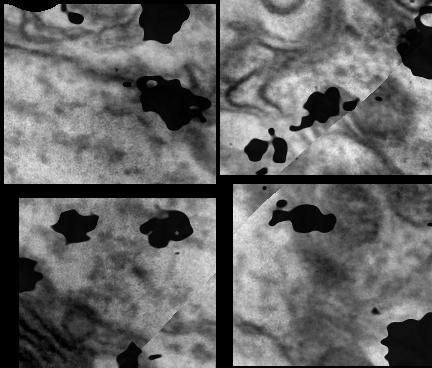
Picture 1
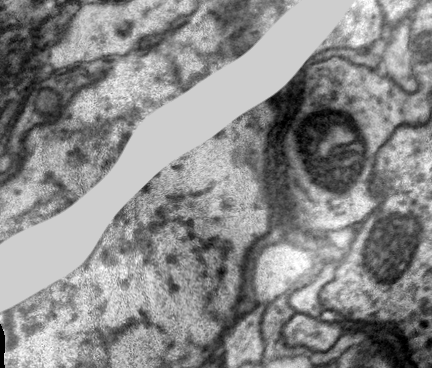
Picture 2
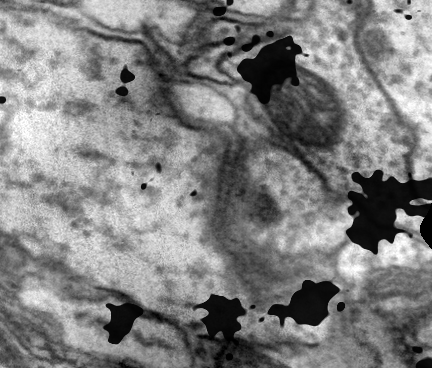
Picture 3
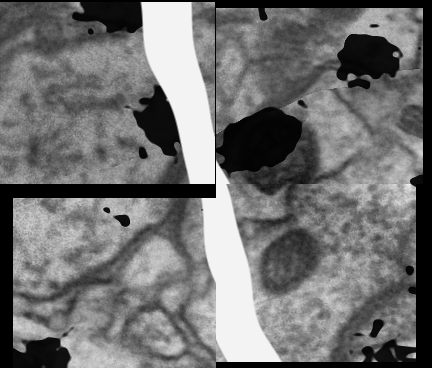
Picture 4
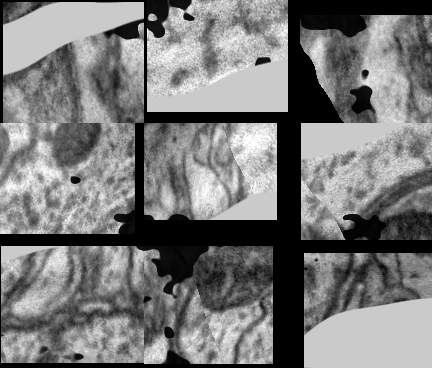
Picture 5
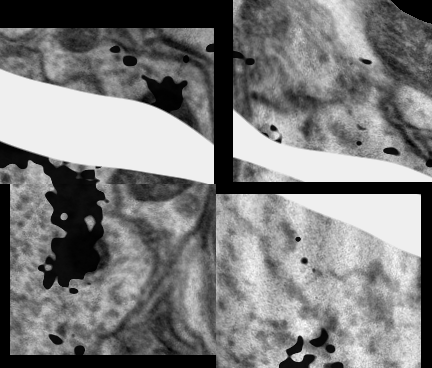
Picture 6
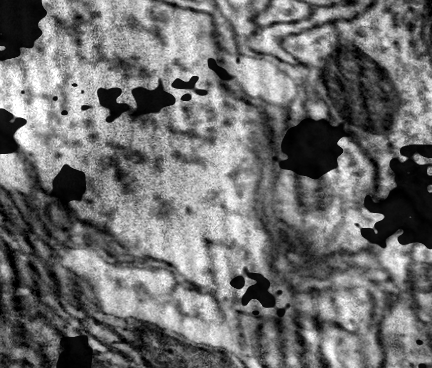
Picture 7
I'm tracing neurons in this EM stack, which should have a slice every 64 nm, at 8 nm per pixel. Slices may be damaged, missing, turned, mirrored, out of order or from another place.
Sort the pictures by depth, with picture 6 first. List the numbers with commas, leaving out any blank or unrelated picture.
6, 5, 4, 2, 1, 7, 3

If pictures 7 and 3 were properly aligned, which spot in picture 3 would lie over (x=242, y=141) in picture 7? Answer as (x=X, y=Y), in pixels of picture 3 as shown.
(x=186, y=166)

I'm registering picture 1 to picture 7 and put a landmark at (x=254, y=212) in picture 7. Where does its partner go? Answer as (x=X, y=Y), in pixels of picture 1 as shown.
(x=301, y=244)

